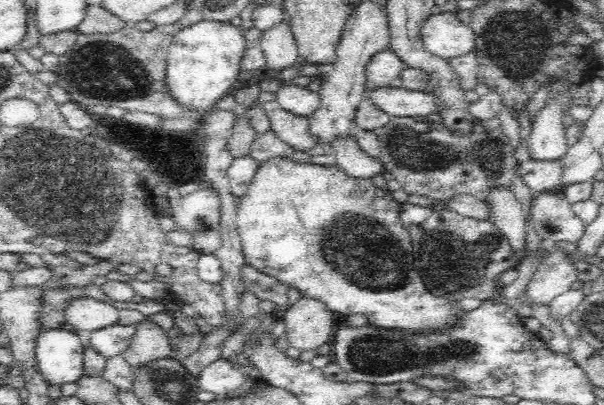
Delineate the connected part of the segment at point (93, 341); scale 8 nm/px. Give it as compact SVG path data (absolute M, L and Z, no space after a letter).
M112 324L112 326L92 331L89 346L108 359L110 356L122 354L130 346L135 332L136 326Z

